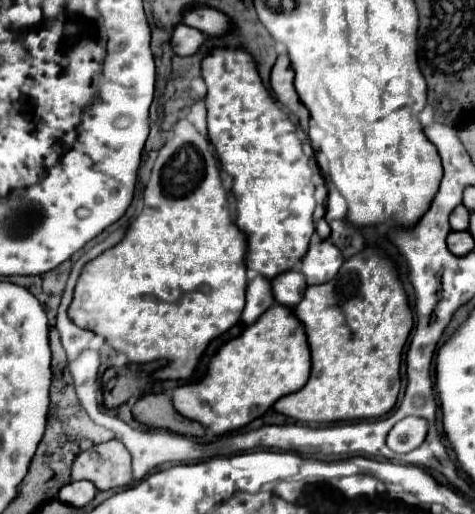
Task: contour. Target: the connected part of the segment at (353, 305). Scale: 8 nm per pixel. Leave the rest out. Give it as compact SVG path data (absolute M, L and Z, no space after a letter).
M364 249L362 253L344 261L334 281L308 287L306 297L300 301L298 309L294 309L294 315L306 327L306 337L312 351L312 375L300 391L274 403L278 413L306 423L332 423L382 417L396 405L400 393L402 349L414 319L402 283L398 281L390 261L386 261L374 249Z

